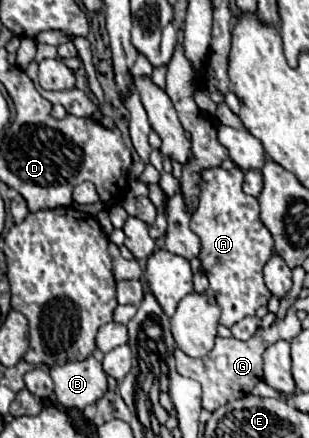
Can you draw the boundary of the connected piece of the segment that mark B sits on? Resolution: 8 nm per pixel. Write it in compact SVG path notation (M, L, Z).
M93 356L83 362L67 362L51 368L57 402L63 408L85 410L107 392L107 374Z

